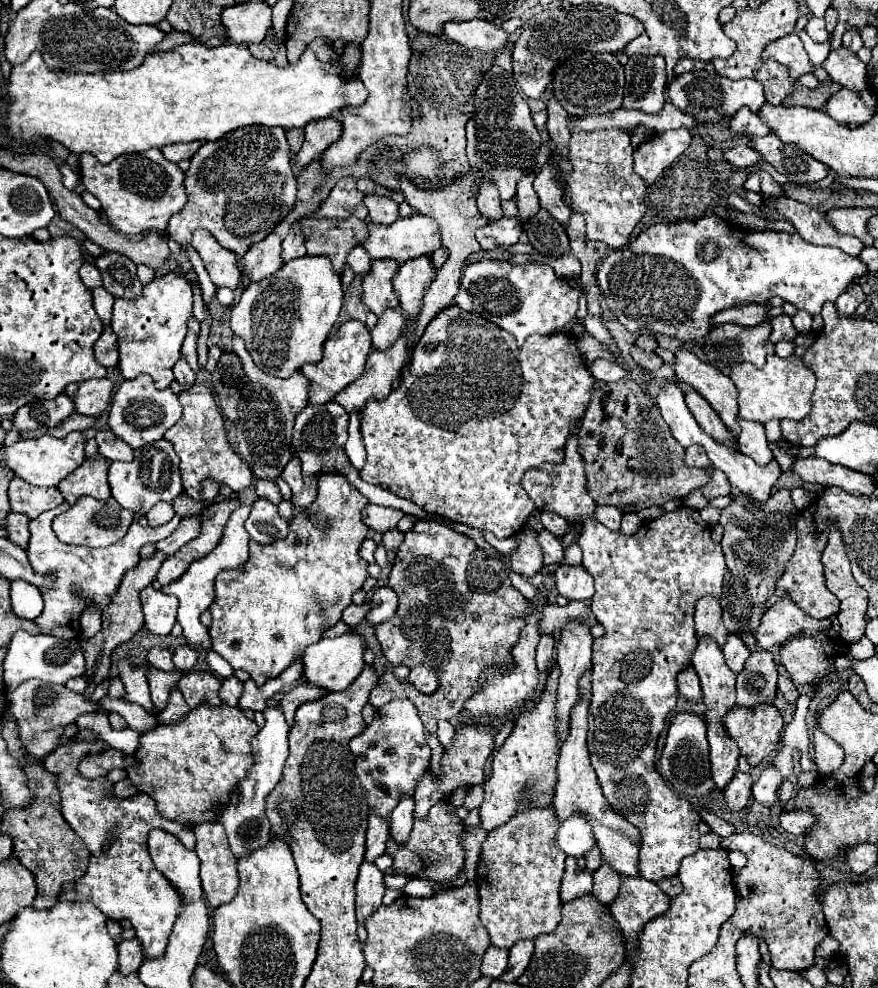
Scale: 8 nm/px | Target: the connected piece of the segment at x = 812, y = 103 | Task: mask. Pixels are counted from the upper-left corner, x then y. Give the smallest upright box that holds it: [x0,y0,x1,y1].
[783,80,841,110]

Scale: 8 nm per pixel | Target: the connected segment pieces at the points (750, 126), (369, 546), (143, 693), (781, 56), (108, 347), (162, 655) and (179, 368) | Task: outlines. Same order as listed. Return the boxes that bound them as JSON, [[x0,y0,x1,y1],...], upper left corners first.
[[731,106,769,136],[359,538,377,564],[119,660,153,712],[763,32,815,80],[93,326,119,368],[147,648,175,672],[173,358,195,388]]

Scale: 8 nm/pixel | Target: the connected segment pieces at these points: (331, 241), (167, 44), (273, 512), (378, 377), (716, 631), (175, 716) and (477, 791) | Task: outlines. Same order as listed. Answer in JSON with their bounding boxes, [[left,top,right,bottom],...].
[[301,218,367,274],[157,30,193,50],[245,498,287,544],[335,330,409,412],[695,596,727,646],[157,686,189,724],[465,786,483,810]]

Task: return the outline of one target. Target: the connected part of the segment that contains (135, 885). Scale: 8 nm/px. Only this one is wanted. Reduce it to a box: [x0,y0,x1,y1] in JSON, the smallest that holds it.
[43,742,195,958]

